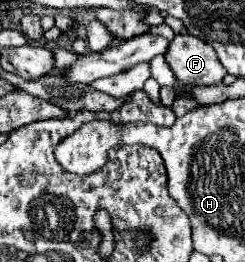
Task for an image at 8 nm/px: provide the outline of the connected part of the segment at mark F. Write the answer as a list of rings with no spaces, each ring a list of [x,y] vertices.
[[[180,33],[172,39],[166,61],[182,85],[218,85],[226,75],[216,51],[188,33]]]

